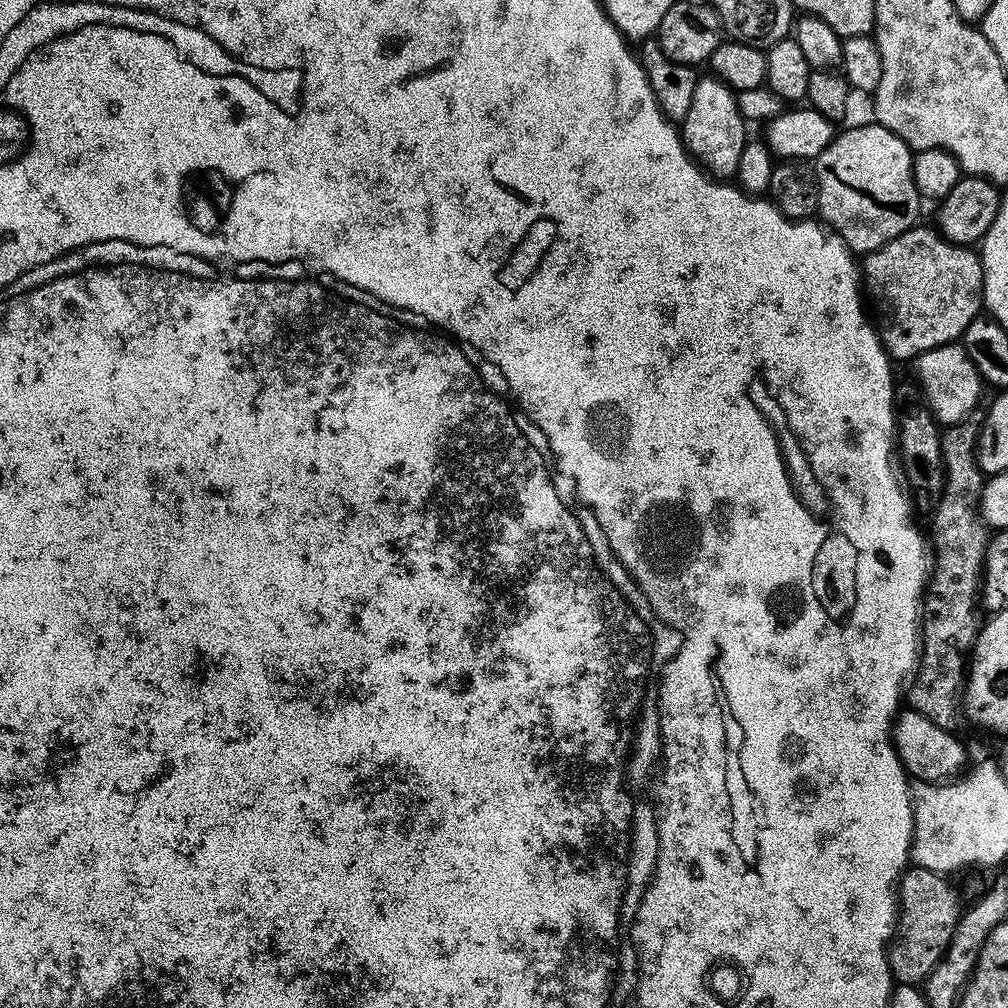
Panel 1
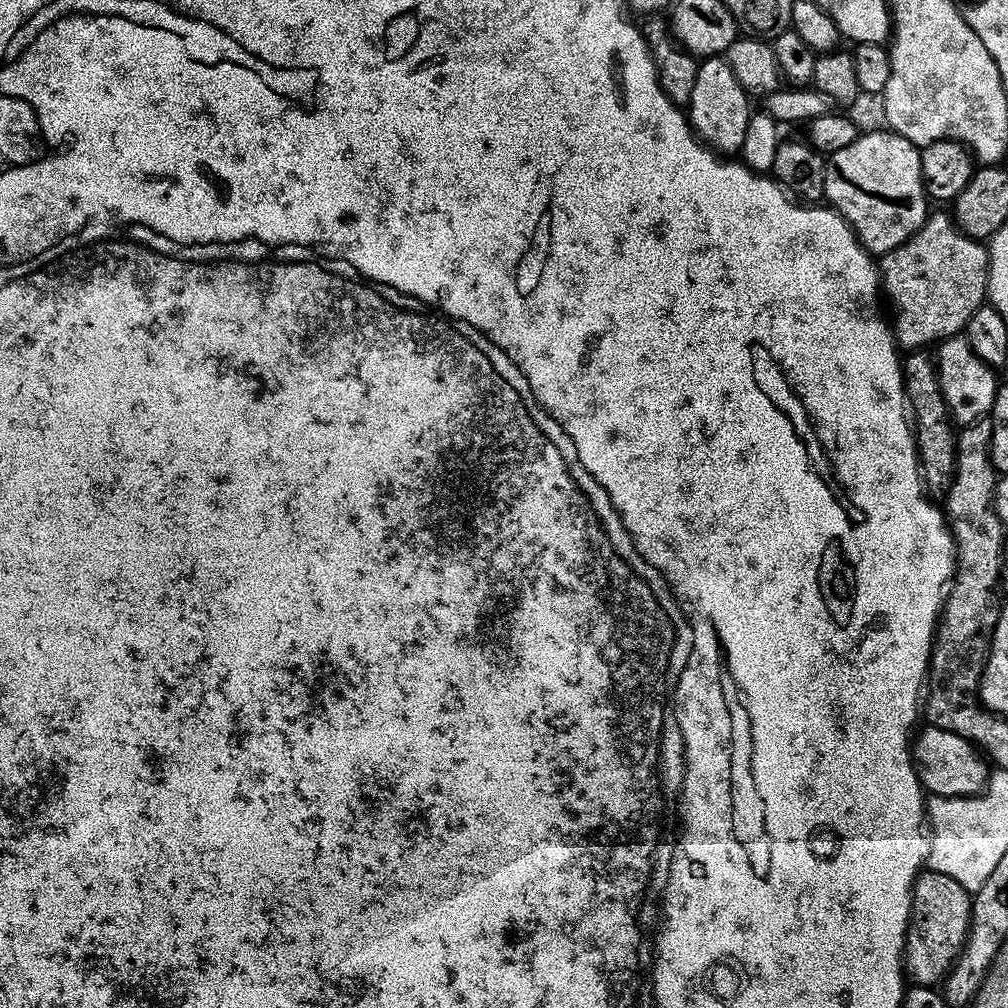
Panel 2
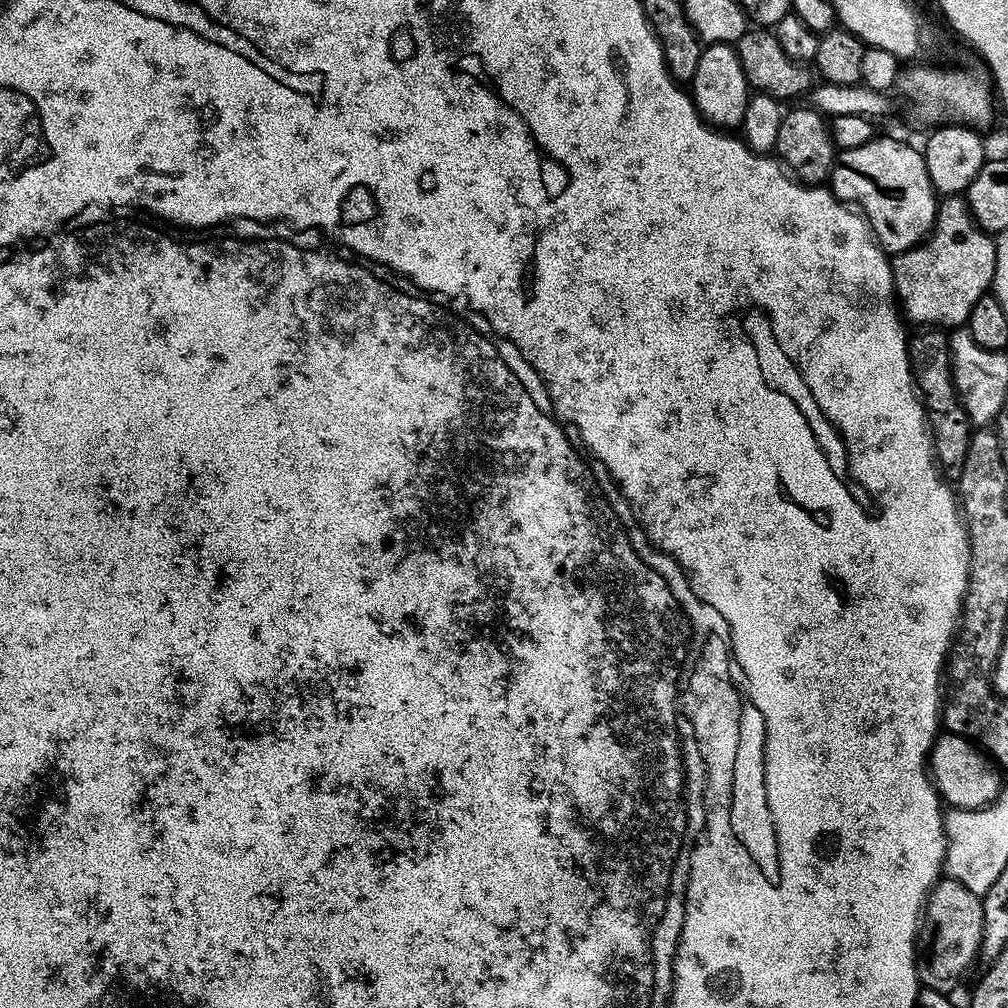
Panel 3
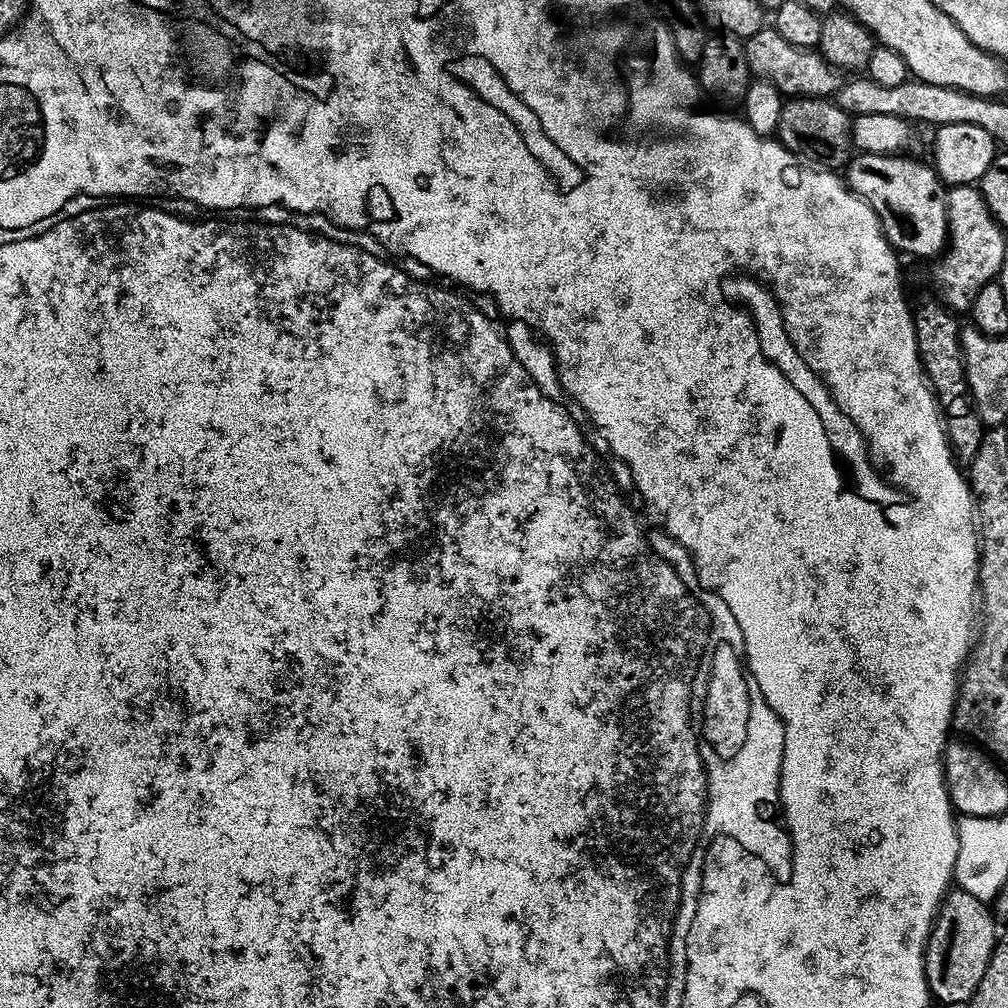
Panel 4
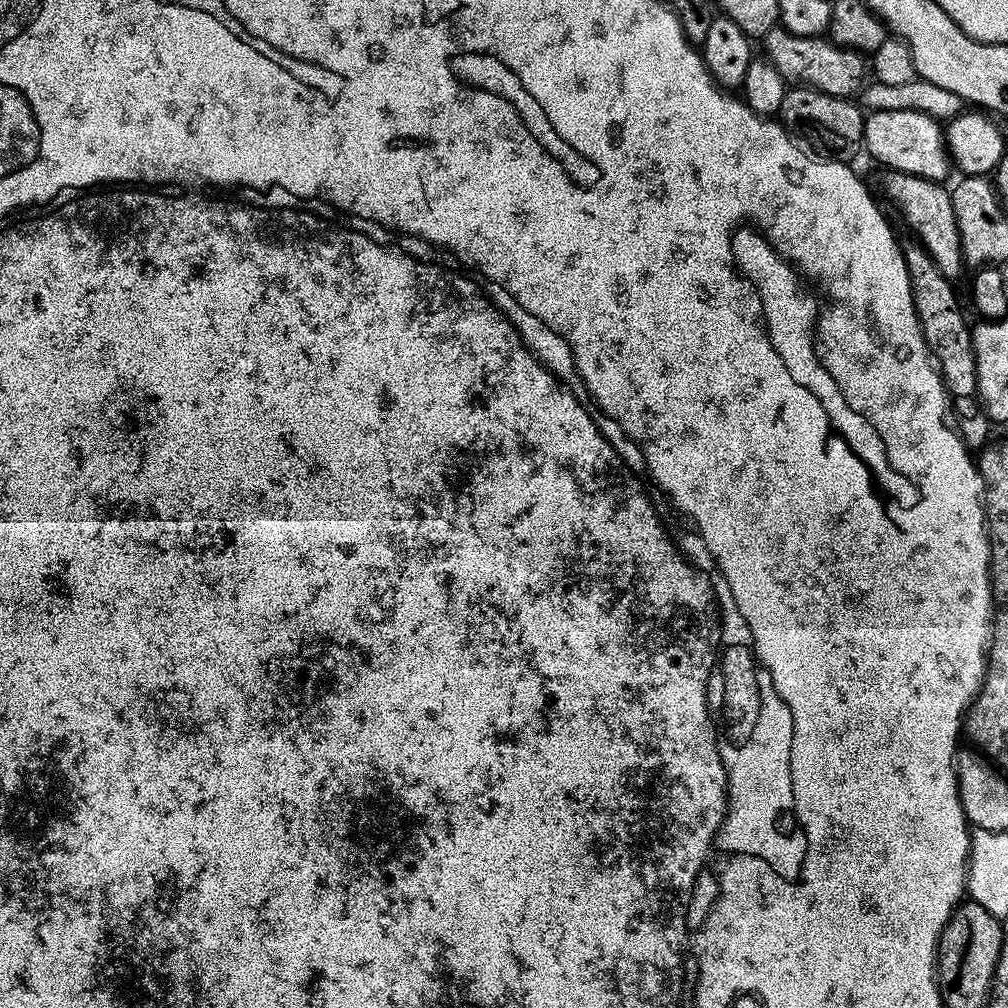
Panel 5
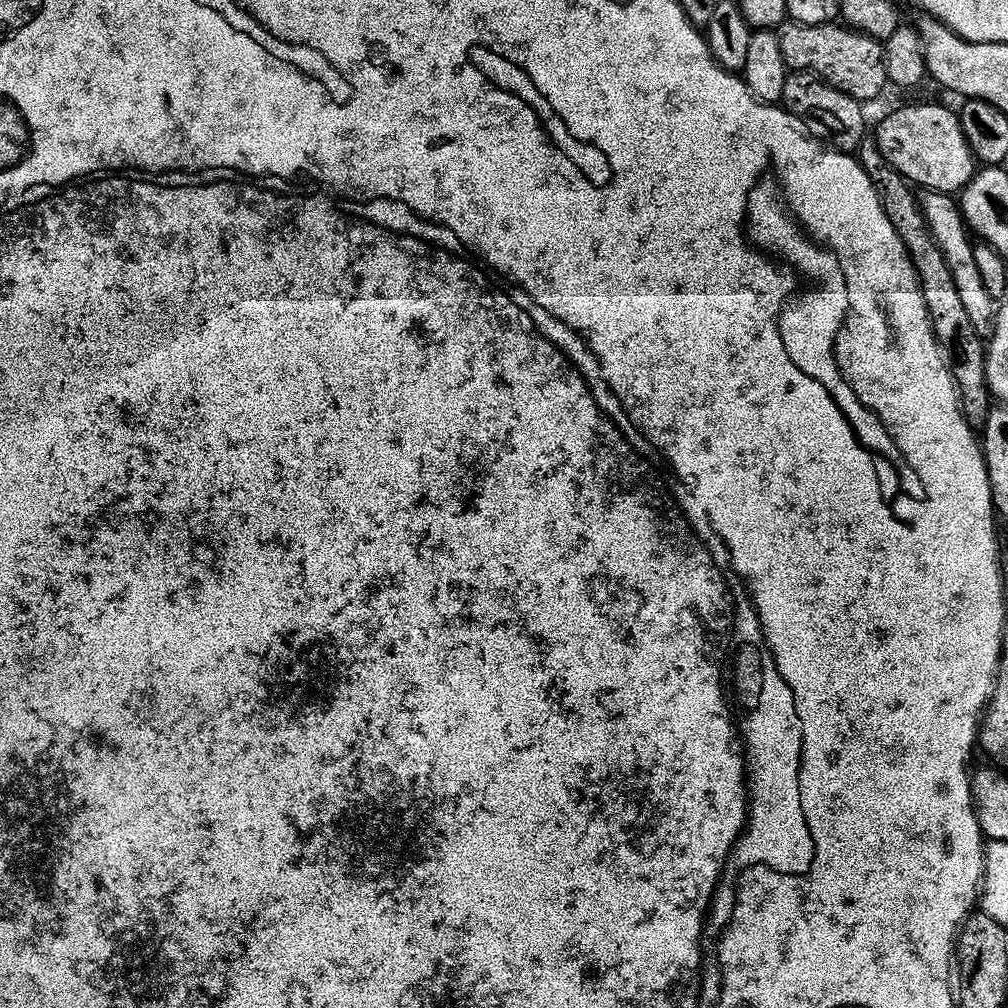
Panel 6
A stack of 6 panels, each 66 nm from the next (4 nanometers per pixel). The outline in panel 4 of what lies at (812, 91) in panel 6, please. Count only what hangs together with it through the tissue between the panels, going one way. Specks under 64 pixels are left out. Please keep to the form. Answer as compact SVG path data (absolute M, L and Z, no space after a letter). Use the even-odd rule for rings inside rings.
M793 96L785 99L774 136L782 146L786 146L786 150L825 170L843 169L854 155L852 117L843 112L832 98Z

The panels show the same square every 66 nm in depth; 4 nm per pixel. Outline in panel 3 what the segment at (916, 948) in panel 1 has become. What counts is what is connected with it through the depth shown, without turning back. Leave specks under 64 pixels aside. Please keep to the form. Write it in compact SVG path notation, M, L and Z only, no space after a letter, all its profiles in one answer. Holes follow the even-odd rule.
M944 876L936 881L928 899L924 901L924 910L918 933L918 955L916 957L916 978L925 989L951 993L951 988L960 984L960 979L967 974L979 957L982 936L982 906L983 899L972 890L963 886L956 879Z

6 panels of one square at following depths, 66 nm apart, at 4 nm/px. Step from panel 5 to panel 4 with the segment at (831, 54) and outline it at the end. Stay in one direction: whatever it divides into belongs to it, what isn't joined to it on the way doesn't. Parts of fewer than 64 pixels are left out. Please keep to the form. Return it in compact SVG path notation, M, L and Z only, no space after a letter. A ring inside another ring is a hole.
M765 26L758 34L750 34L744 40L746 62L750 66L753 77L770 82L780 91L784 98L793 96L835 97L836 92L844 85L845 77L839 68L835 68L814 48L803 48L786 42L782 34L774 26Z

